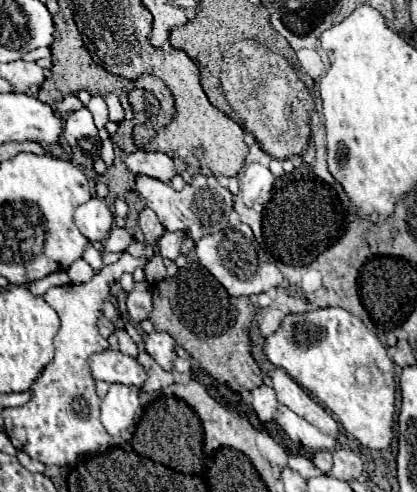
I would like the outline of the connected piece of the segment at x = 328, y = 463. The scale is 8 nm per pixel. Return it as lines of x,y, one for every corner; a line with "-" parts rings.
320,451
314,455
314,465
322,471
322,473
330,473
330,467
332,467
332,453
330,451

